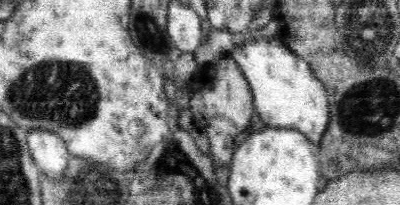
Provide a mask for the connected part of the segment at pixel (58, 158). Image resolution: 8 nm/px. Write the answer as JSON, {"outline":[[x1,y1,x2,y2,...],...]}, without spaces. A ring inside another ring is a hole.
{"outline":[[30,130,27,132,27,144,33,160,45,177,55,181,62,181,66,177,71,153,58,134,49,133,48,130]]}

